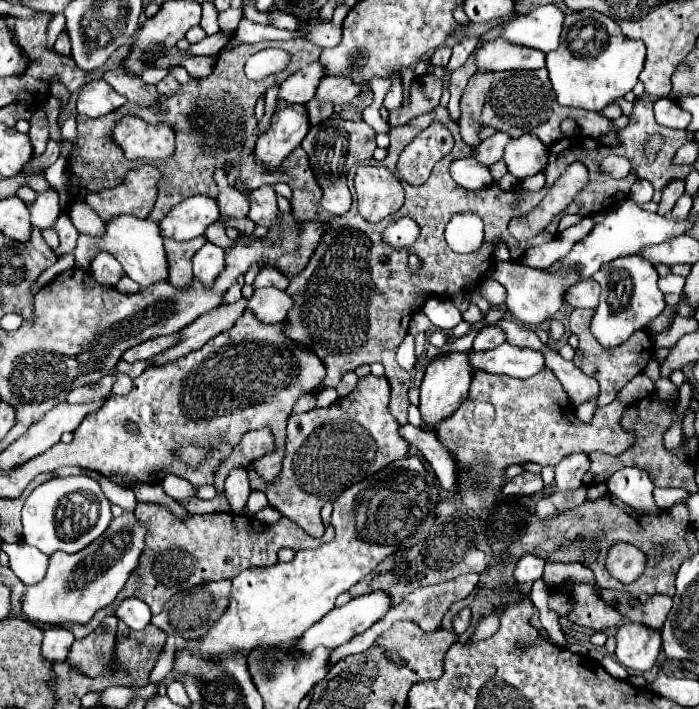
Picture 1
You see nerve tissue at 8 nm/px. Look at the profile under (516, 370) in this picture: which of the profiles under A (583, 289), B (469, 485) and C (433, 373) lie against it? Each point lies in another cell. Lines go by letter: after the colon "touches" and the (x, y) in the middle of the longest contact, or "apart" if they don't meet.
A: apart
B: touches (507, 374)
C: touches (470, 361)

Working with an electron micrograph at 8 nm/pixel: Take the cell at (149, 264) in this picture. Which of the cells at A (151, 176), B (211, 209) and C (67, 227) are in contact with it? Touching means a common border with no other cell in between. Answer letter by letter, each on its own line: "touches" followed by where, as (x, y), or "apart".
A: touches (127, 214)
B: touches (160, 230)
C: touches (76, 243)

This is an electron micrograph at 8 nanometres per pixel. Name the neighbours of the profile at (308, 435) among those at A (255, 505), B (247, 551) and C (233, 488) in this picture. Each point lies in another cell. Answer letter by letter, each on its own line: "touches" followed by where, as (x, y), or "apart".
A: touches (264, 494)
B: touches (304, 529)
C: touches (248, 480)

